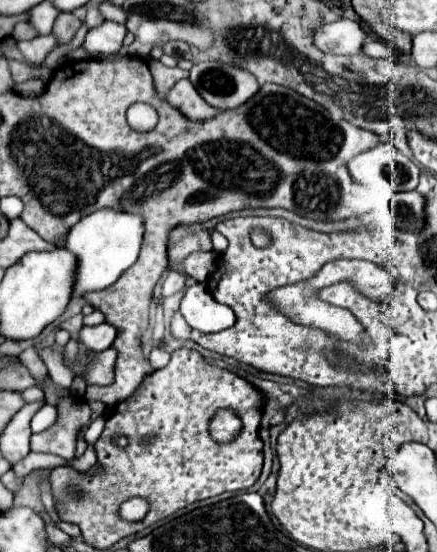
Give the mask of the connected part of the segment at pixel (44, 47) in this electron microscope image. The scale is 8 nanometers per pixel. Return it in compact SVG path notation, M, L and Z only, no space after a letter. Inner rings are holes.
M47 34L47 36L35 36L33 40L25 40L25 42L17 42L17 48L21 50L23 58L31 64L31 66L41 66L47 58L47 54L59 44L55 34Z

